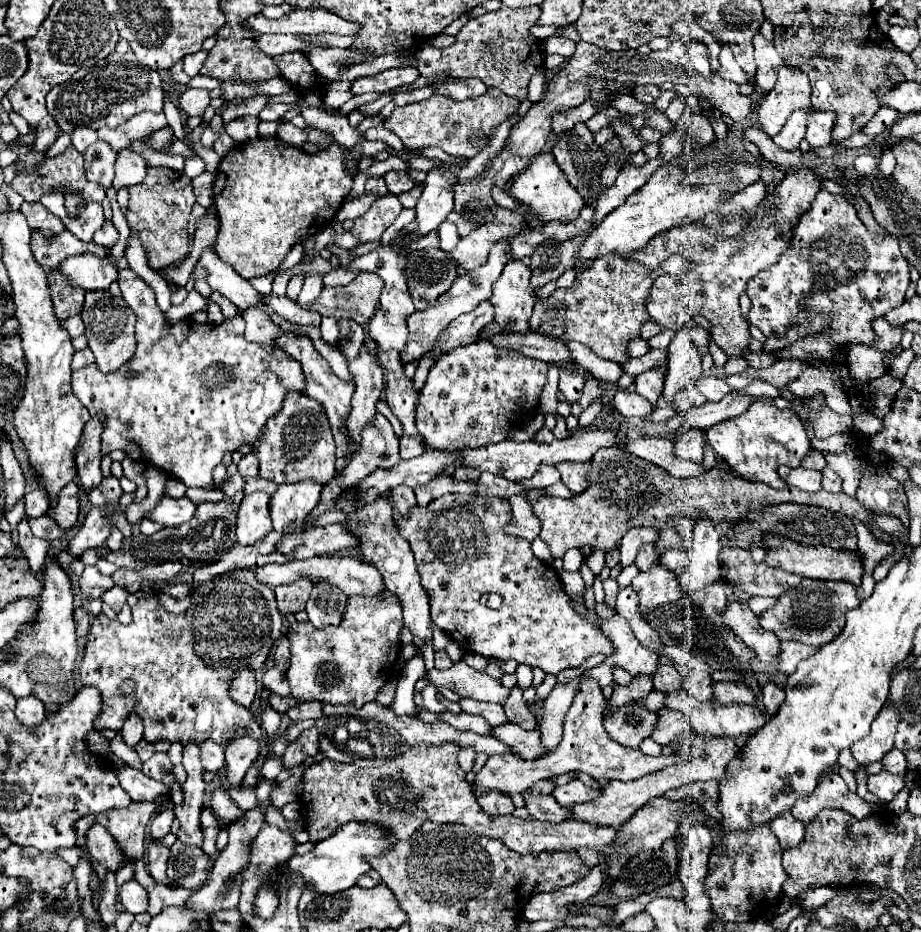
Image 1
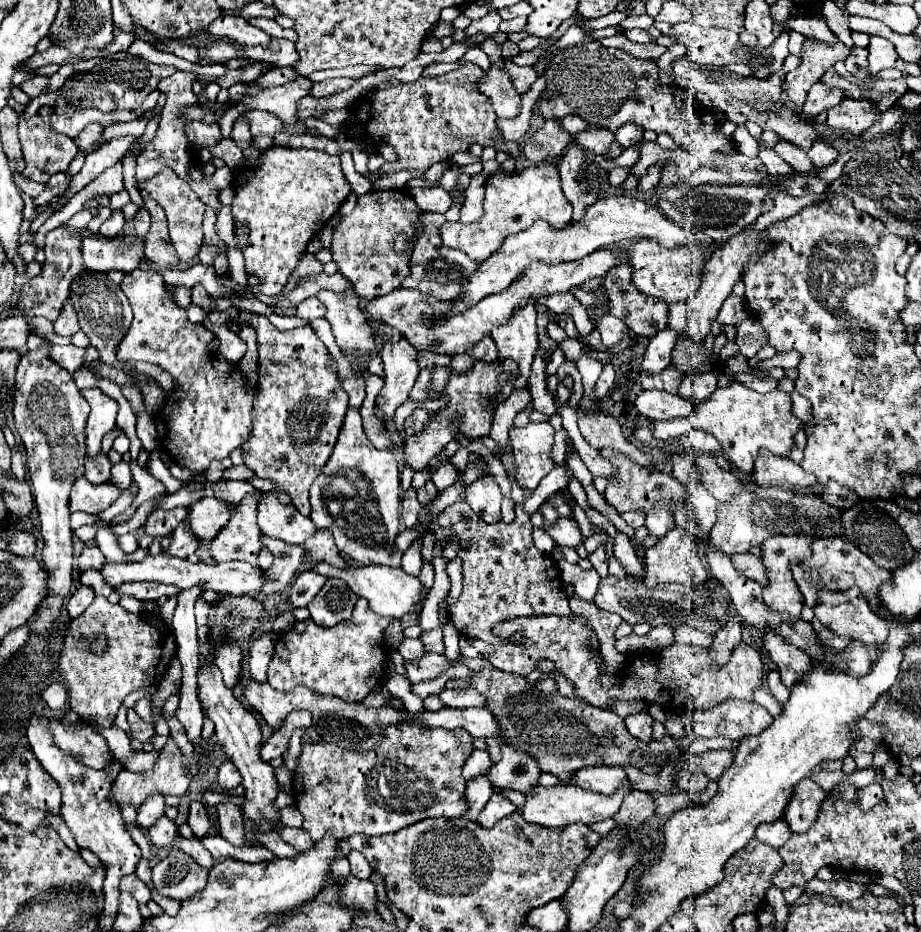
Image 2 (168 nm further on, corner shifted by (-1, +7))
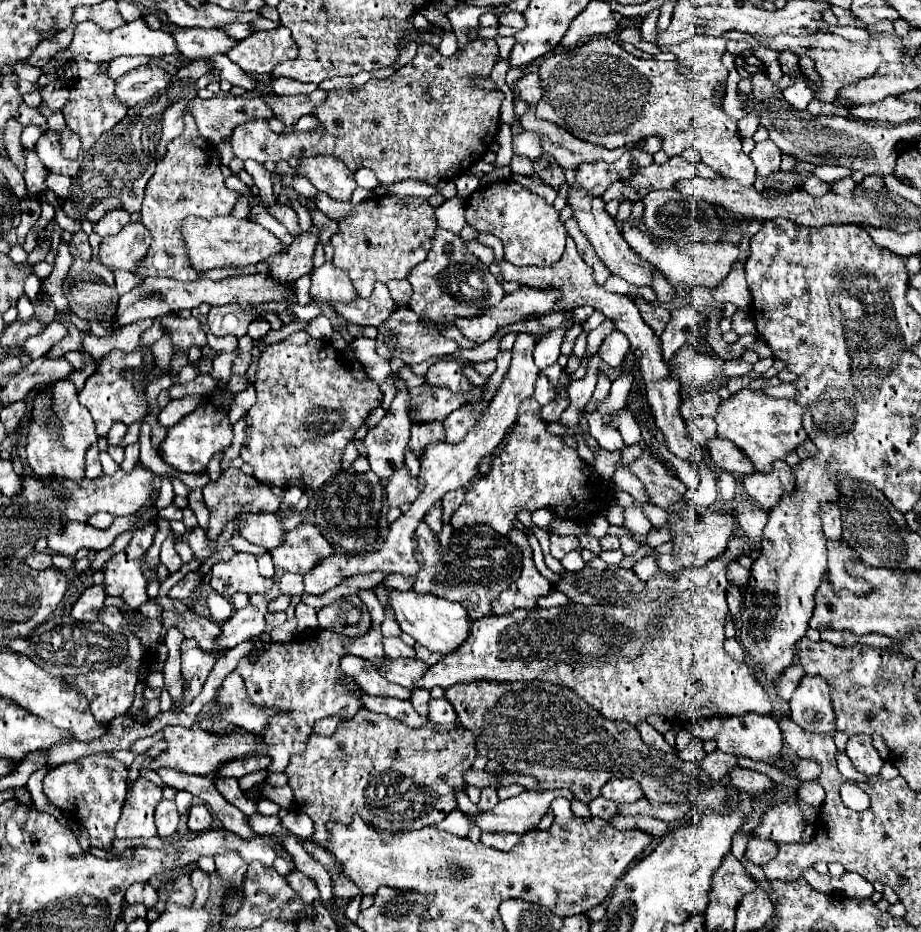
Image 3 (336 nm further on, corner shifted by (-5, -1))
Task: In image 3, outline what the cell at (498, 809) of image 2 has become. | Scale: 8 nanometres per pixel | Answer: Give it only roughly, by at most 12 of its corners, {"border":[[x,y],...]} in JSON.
{"border":[[483,832],[481,842],[495,850],[511,850],[519,836]]}

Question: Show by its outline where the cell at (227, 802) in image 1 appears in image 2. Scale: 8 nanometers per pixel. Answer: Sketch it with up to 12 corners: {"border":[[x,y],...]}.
{"border":[[235,804],[217,806],[219,836],[233,846],[247,842],[243,814]]}

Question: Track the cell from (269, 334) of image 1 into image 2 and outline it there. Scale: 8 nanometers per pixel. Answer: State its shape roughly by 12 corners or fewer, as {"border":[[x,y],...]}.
{"border":[[311,326],[257,330],[243,462],[309,516],[349,396]]}

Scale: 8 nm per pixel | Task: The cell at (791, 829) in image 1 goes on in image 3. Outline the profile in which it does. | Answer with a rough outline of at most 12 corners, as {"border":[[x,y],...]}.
{"border":[[751,836],[745,856],[763,866],[777,856],[773,840]]}

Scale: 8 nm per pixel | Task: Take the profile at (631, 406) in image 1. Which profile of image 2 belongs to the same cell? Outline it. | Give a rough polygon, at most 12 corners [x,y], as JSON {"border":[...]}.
{"border":[[645,390],[639,414],[653,420],[685,418],[695,406],[677,394]]}

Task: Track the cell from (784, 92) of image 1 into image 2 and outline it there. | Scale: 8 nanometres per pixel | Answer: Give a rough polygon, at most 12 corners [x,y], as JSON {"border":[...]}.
{"border":[[805,36],[801,66],[785,76],[795,108],[809,88],[853,52]]}

